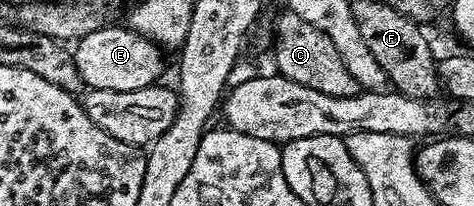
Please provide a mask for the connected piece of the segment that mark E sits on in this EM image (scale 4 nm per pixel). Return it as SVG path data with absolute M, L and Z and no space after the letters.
M104 26L93 30L93 34L85 34L74 45L74 64L84 85L87 88L118 92L152 87L158 81L155 79L163 72L164 53L160 45L152 43L130 26L111 27Z

